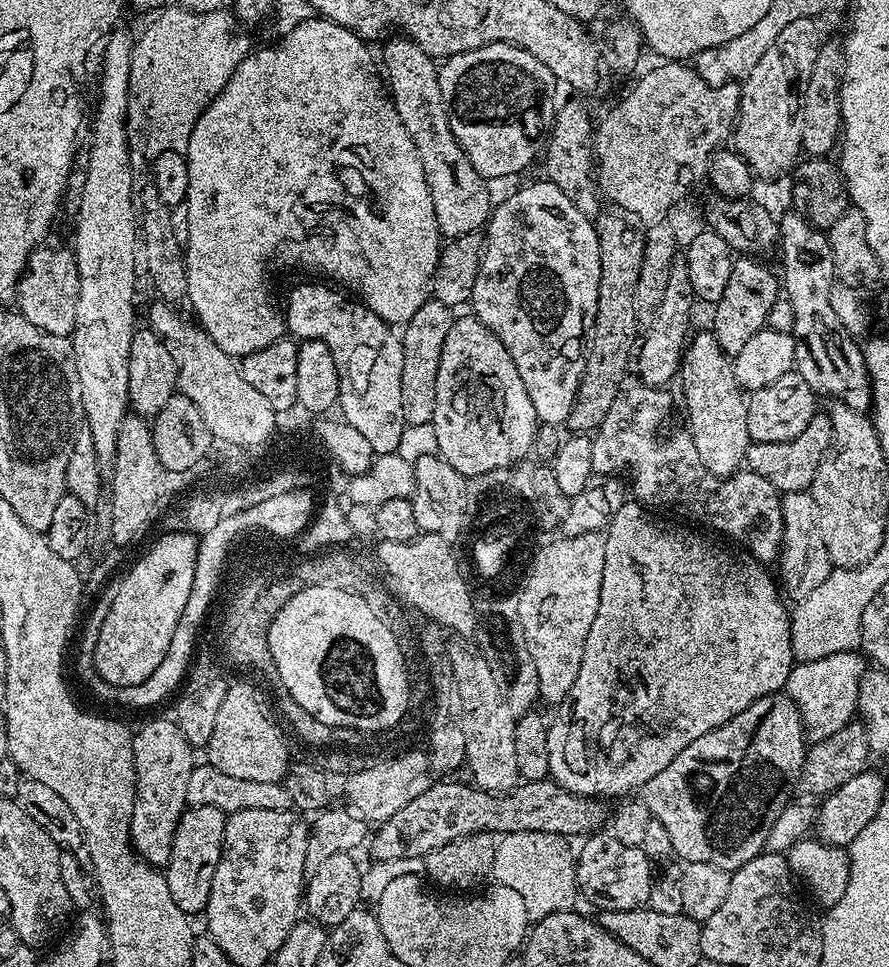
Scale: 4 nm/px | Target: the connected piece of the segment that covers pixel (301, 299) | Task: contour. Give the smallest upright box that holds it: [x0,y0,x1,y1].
[282,284,406,453]

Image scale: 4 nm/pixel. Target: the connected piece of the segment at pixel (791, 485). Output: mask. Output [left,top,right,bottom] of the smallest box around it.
[746,410,832,492]

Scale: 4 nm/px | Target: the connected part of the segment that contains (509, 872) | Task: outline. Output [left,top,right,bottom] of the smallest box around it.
[492,832,578,922]

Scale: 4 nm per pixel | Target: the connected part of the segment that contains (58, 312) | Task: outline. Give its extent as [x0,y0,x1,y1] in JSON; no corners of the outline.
[14,246,78,337]

